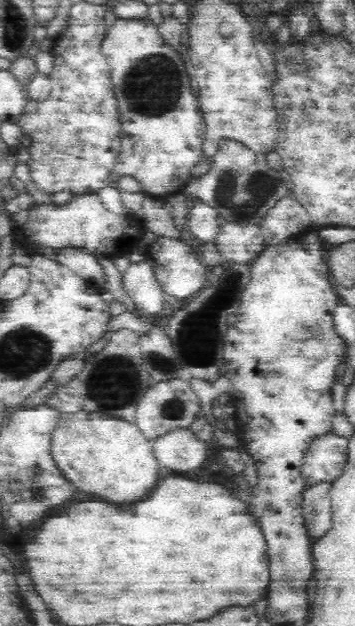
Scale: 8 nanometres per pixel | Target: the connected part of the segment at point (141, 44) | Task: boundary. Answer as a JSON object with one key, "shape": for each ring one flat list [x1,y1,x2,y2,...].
{"shape":[[118,18,113,24,107,26,101,52,106,56,105,60,110,68,113,94,115,94,115,98,117,98,116,101,119,102,118,112,121,114,120,119,121,122,123,122,122,151,116,158,117,162,113,171,115,174,118,174,119,177,121,176,121,178,127,176,127,178,137,180,137,182,141,184,141,190,149,196,162,198,166,195,178,194,185,184,193,178,194,168,198,167,205,160,204,140,206,135,206,120,204,119,203,111,200,109,200,100,195,94,194,88,191,88,192,85,190,84,188,73,185,69,183,59,181,59,181,55,173,52,173,49,165,43,165,39,161,38,156,24,122,18]]}

